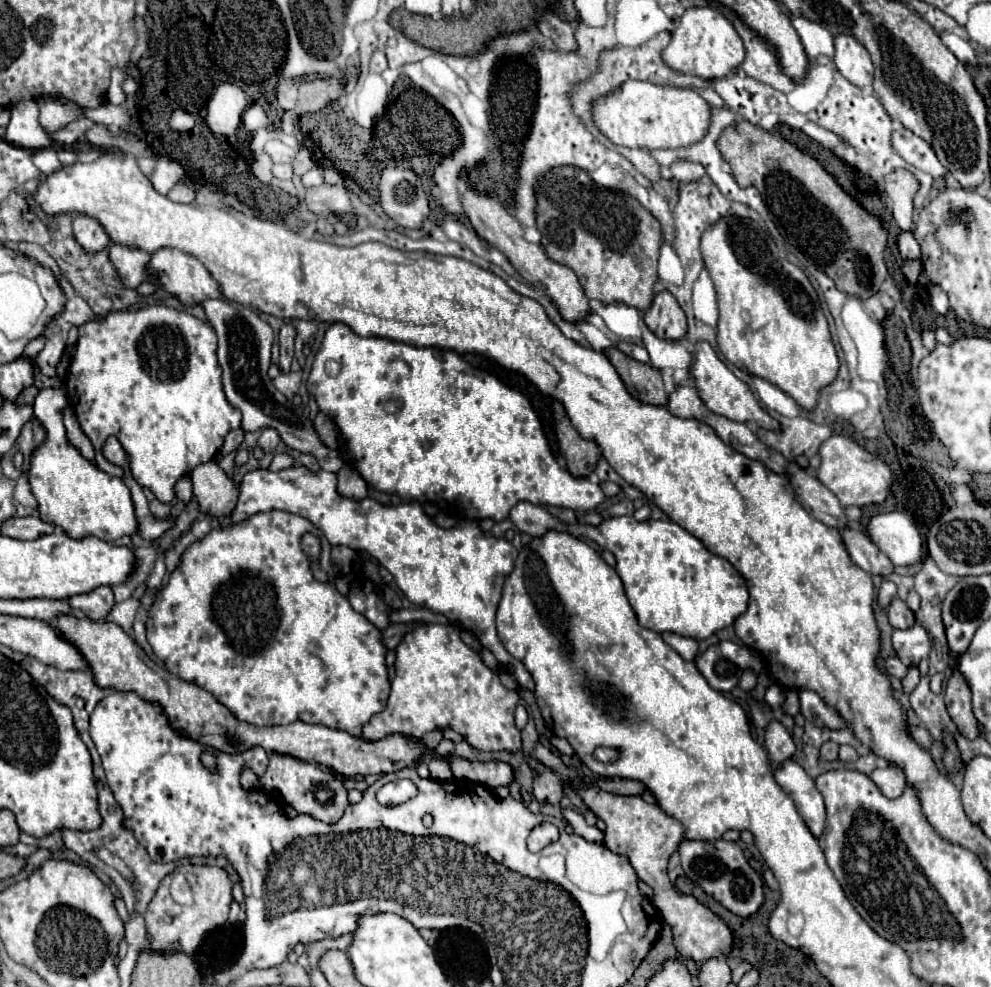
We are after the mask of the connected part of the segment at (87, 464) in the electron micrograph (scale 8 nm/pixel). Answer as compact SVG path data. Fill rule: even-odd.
M41 388L33 404L34 416L39 421L44 418L43 422L47 422L48 416L47 413L38 411L49 411L47 436L41 442L41 446L31 452L31 466L29 466L29 484L33 496L37 498L41 520L61 526L73 538L83 538L91 534L105 542L113 542L125 534L137 532L137 520L129 488L121 478L99 470L91 460L87 460L79 452L79 448L75 448L69 442L61 416L65 406L67 396L63 388L61 390Z

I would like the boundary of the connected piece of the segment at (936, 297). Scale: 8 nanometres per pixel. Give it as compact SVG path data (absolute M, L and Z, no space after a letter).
M931 286L931 292L929 292L929 296L931 296L931 306L933 306L933 310L935 312L939 312L939 314L945 314L947 310L949 310L949 302L947 302L947 294L939 288L939 286Z

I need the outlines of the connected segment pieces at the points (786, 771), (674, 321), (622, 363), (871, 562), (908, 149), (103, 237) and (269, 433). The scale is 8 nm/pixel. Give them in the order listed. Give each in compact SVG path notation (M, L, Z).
M791 758L777 764L773 768L773 776L777 784L785 790L785 794L795 802L795 808L805 820L811 834L819 838L825 826L825 804L823 804L823 796L815 788L815 782Z
M661 290L653 296L649 310L643 314L647 328L659 338L677 340L687 332L687 320L671 292Z
M617 346L605 348L607 358L619 372L627 390L645 404L667 404L667 392L663 388L663 380L657 368L651 364L641 364L629 356L625 356Z
M839 528L839 534L843 538L843 544L851 556L851 560L861 566L869 574L887 576L893 572L893 562L859 530L853 528Z
M909 128L893 130L891 146L907 164L923 172L929 172L933 178L941 176L941 162L937 160L933 148L923 138L913 134Z
M75 214L73 232L75 232L77 242L89 252L99 252L103 246L109 244L109 236L105 228L101 228L99 220L93 220L93 216Z
M265 428L261 438L259 438L259 446L265 450L265 452L273 452L275 446L279 444L279 432L275 428Z

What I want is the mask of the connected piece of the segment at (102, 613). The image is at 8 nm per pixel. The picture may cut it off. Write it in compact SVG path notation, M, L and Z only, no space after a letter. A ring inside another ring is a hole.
M99 586L89 594L71 596L69 604L75 612L83 612L91 620L105 620L107 614L115 608L115 596L109 586Z

